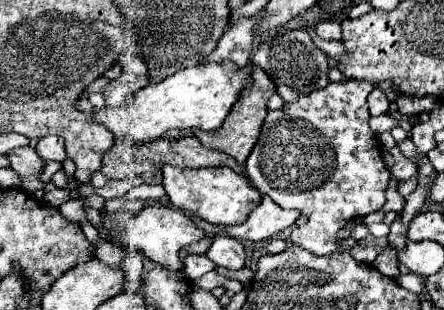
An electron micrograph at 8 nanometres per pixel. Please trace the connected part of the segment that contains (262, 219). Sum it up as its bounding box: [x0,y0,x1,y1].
[193,196,299,242]

